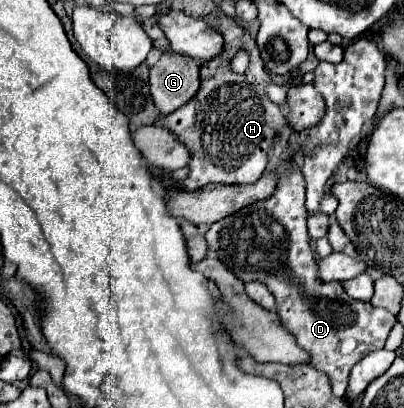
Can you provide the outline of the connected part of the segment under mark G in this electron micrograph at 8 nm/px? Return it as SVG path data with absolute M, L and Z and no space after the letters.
M165 52L149 72L149 88L161 114L171 114L199 90L199 64L193 58Z

